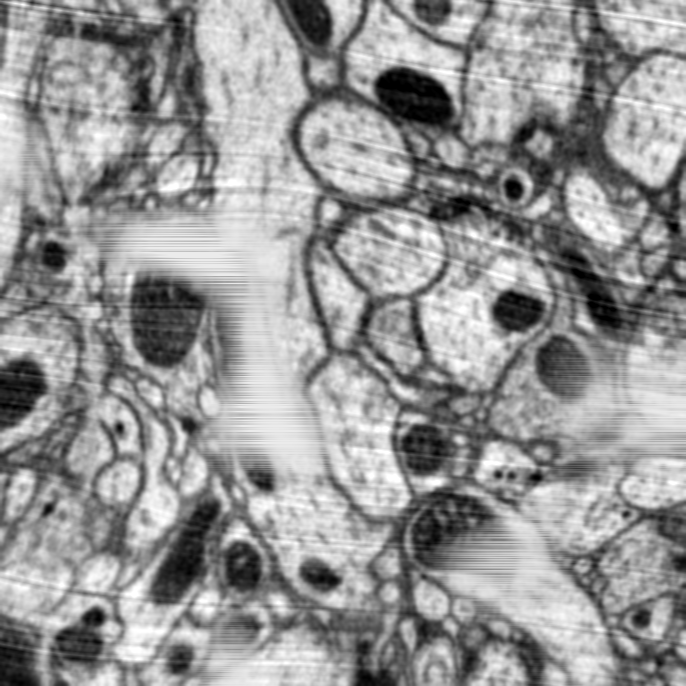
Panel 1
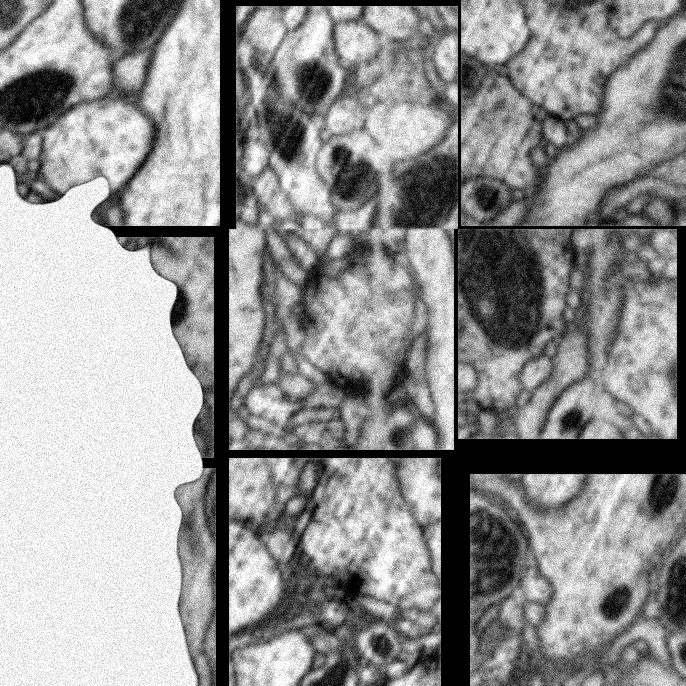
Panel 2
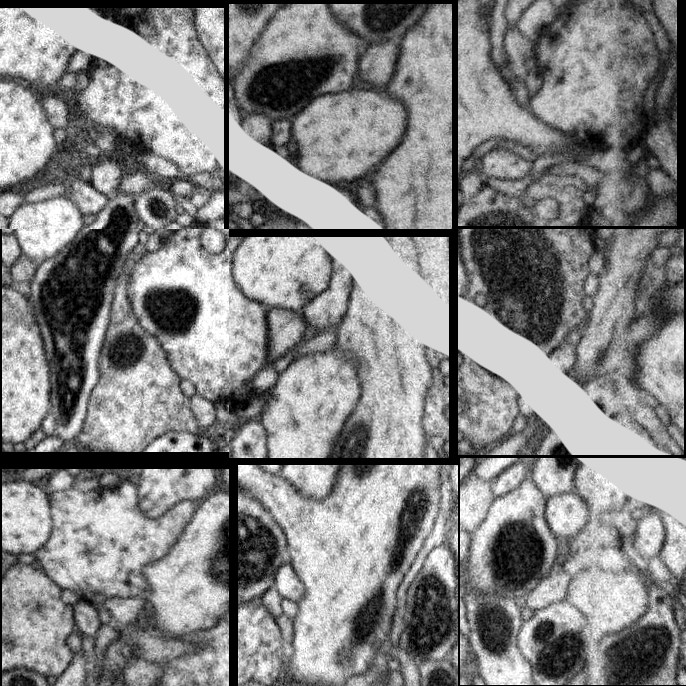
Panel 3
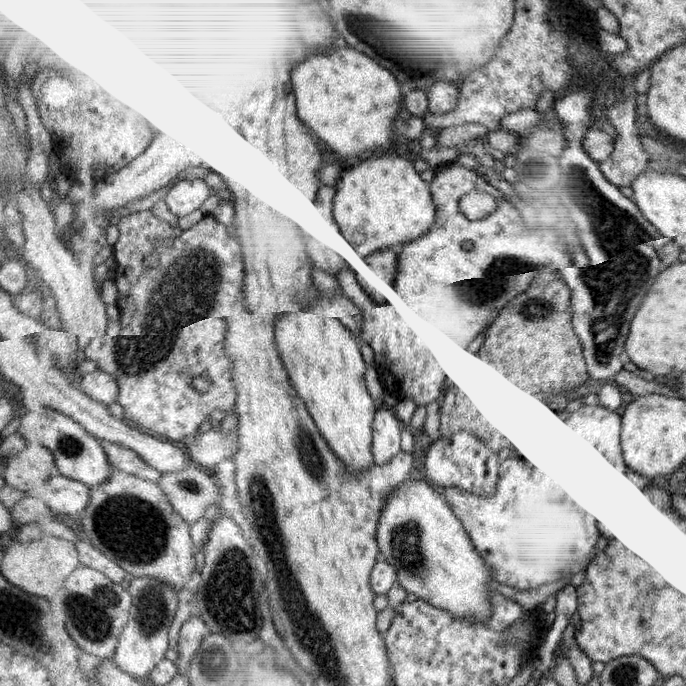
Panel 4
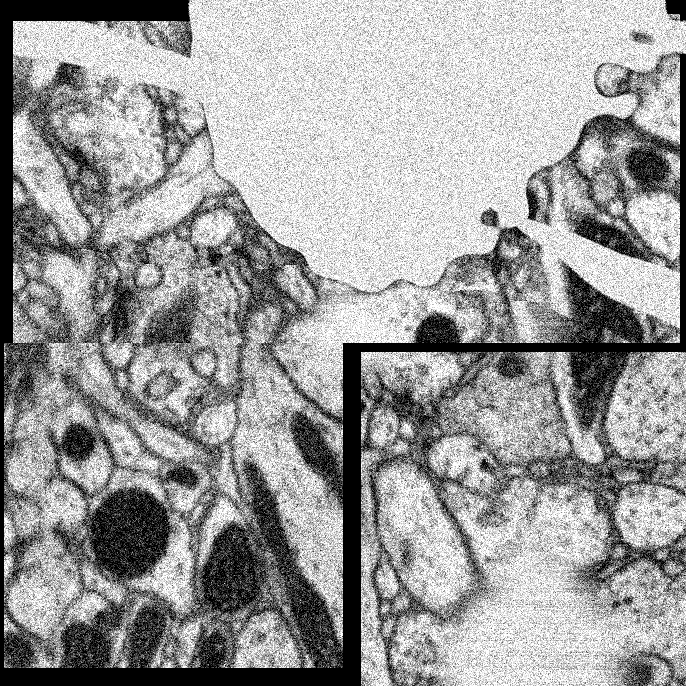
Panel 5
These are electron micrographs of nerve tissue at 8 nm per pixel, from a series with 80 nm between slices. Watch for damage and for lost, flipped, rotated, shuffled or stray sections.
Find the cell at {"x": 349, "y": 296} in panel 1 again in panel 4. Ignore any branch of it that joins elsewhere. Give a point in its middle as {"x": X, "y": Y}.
{"x": 322, "y": 256}

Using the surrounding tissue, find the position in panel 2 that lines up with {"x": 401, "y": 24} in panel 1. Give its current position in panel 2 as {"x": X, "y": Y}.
{"x": 35, "y": 32}

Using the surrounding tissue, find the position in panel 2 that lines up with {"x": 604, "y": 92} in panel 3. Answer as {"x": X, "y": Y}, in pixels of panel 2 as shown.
{"x": 363, "y": 339}

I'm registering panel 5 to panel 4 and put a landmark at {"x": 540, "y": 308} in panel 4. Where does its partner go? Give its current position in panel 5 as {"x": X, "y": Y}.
{"x": 524, "y": 367}

